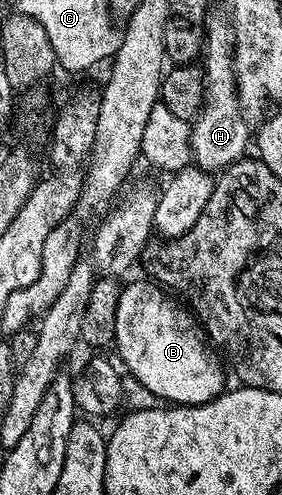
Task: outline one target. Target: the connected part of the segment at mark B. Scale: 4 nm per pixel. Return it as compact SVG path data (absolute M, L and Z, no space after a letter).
M147 280L124 283L119 293L114 347L119 348L122 367L127 367L126 371L135 376L141 386L153 390L160 401L186 406L217 399L225 391L220 357L209 347L196 317L158 283Z

